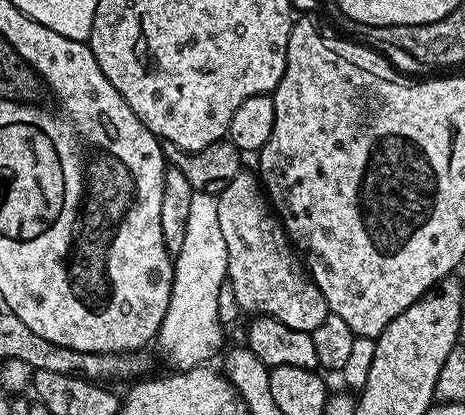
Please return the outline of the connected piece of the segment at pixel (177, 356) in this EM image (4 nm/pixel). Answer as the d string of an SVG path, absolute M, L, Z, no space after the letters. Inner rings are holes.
M197 191L189 208L189 222L185 228L185 242L182 243L178 255L173 259L175 276L171 286L169 297L169 309L165 313L165 321L161 321L157 344L163 350L167 358L168 368L182 373L210 364L211 358L223 347L223 331L225 325L219 319L217 313L217 293L221 285L227 282L227 250L225 249L225 237L221 233L221 221L217 218L217 198L208 195L206 191Z

